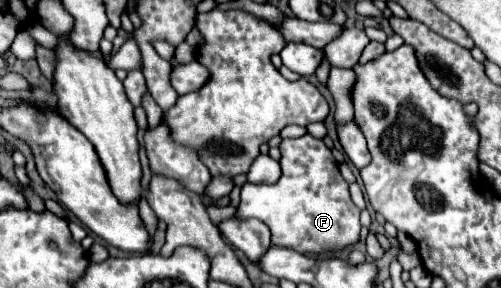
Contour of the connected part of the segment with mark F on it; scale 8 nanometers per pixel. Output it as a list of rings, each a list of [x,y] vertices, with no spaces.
[[[304,134],[300,138],[286,138],[280,144],[282,152],[282,178],[276,184],[250,184],[246,182],[242,186],[242,200],[238,206],[236,216],[238,218],[258,218],[262,220],[270,232],[272,232],[272,244],[282,248],[292,248],[300,254],[322,254],[322,252],[334,252],[342,250],[346,246],[352,246],[360,240],[360,210],[350,198],[348,182],[342,178],[338,164],[330,152],[330,148],[310,136]]]

